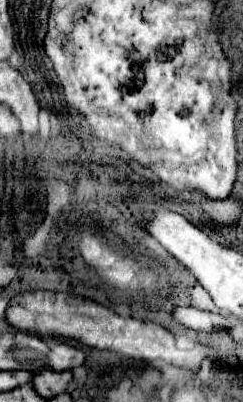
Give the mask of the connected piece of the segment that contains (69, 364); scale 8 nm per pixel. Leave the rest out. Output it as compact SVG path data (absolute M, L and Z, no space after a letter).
M68 344L54 346L50 356L48 356L48 366L56 372L72 370L72 368L82 366L82 364L84 364L84 352L76 346L68 346Z

